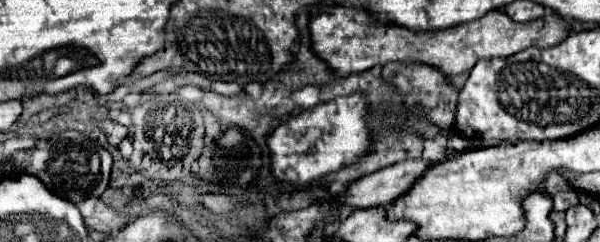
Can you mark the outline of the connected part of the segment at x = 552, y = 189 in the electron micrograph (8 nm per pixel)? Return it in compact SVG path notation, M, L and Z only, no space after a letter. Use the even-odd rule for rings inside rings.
M556 171L550 172L543 182L543 189L547 186L547 193L550 194L551 197L554 197L555 194L559 191L567 191L570 186L567 181Z

